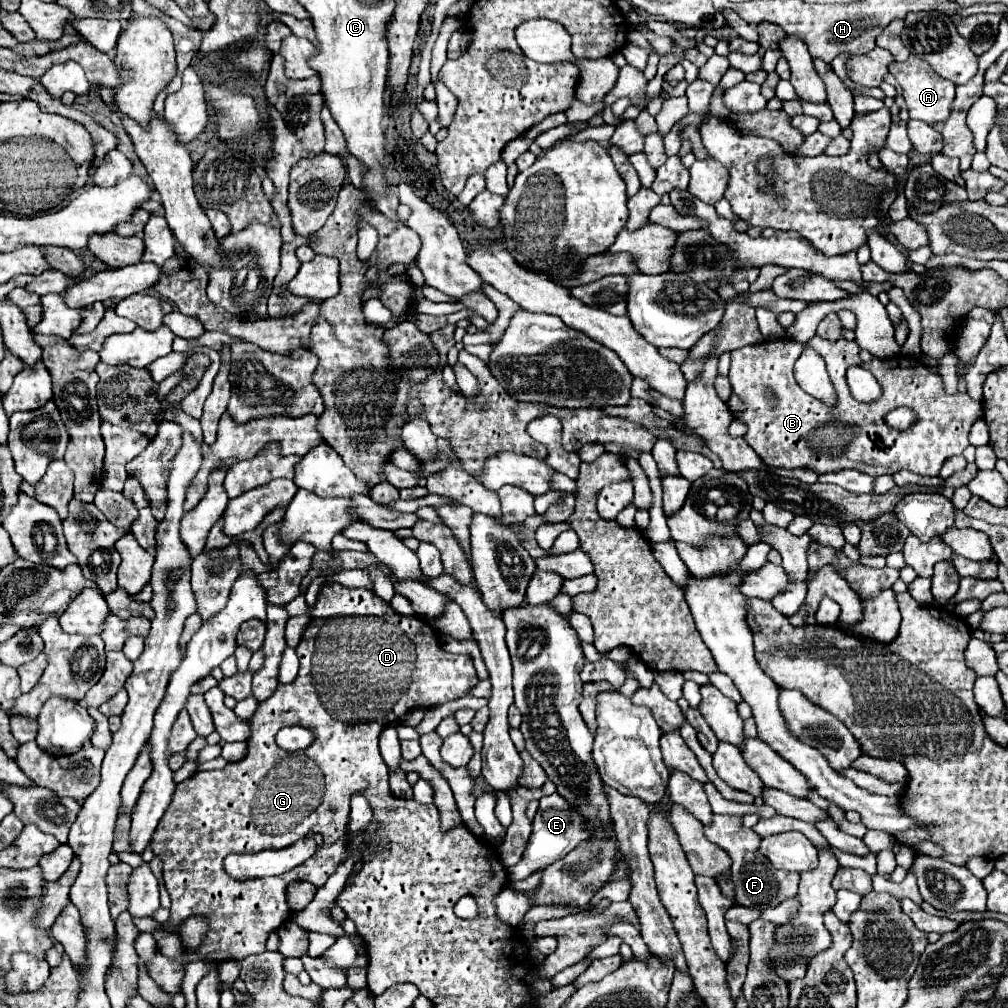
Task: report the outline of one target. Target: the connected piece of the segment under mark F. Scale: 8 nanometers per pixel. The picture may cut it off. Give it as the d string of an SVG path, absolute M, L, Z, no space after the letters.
M714 815L710 827L704 827L704 835L724 849L732 857L732 881L734 881L734 897L736 903L742 907L776 907L784 899L790 899L798 891L798 875L796 873L778 873L772 863L760 853L762 837L756 835L752 829L742 825L740 817L730 815Z

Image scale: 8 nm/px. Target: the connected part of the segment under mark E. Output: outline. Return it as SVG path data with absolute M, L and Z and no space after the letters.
M552 793L548 797L542 797L540 799L538 813L532 819L532 835L530 835L528 847L524 851L524 857L522 857L522 861L518 865L514 865L514 867L508 869L510 881L526 879L528 875L536 873L538 869L544 869L550 863L562 859L578 843L586 841L588 835L592 835L592 831L588 831L588 827L584 827L584 819L580 819L580 813L578 811L572 811L572 805L566 803L558 793Z

